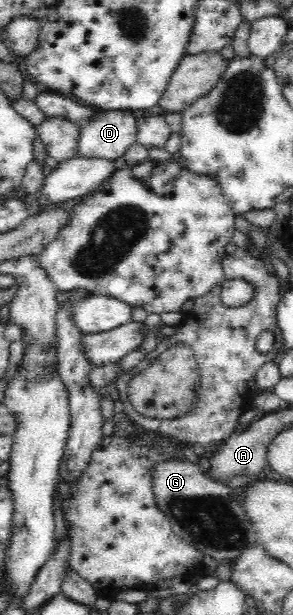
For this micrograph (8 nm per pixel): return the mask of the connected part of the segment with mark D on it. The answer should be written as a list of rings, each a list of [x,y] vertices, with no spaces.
[[[103,111],[77,126],[75,158],[114,161],[136,143],[137,119],[132,111]]]

